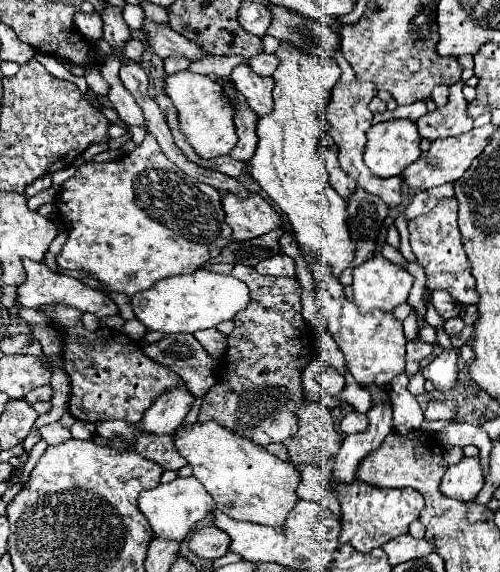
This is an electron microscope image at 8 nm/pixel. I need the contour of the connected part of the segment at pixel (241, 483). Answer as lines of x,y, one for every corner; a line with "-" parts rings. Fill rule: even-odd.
217,422
183,424
175,430
175,448
193,466
193,476
207,488
217,508
235,520
277,528
299,500
295,490
301,478
289,462
275,458

